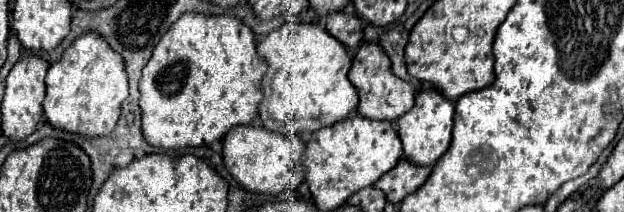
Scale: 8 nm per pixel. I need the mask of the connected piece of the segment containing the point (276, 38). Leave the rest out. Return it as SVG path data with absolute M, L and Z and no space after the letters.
M284 24L260 40L258 54L268 64L268 80L266 76L262 80L264 98L258 106L266 130L284 132L290 138L304 136L354 114L356 88L348 80L352 60L320 24Z

